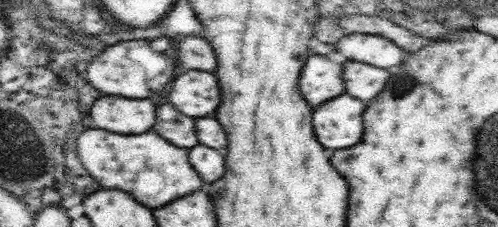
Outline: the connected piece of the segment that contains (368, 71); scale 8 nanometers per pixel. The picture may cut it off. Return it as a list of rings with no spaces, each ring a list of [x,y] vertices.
[[[347,60],[343,64],[342,80],[345,92],[362,102],[370,102],[386,86],[392,71],[357,60]]]

